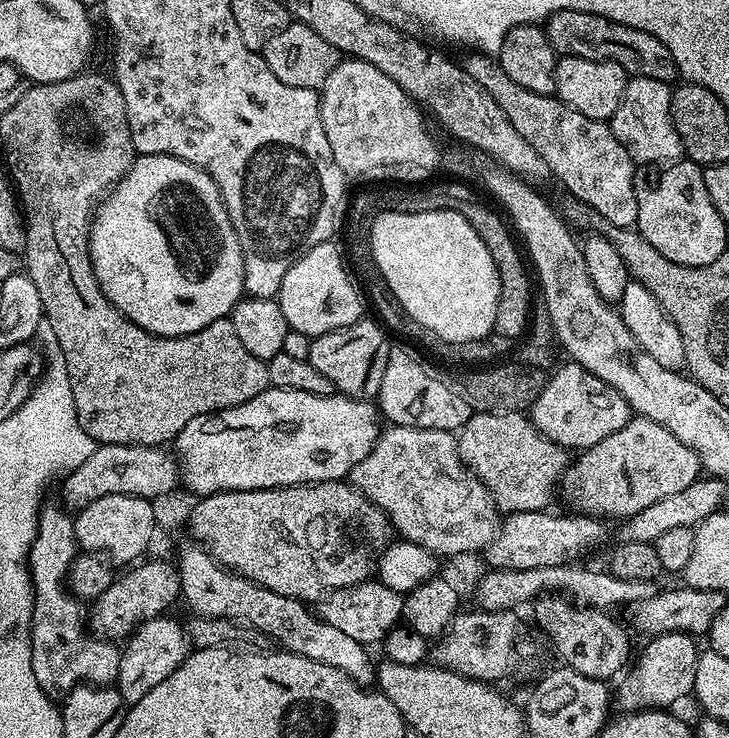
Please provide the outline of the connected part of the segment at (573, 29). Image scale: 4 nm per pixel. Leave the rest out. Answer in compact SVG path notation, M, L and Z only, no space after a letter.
M558 10L553 16L548 17L546 31L548 41L556 51L557 57L609 60L618 62L618 66L625 68L632 76L654 78L669 86L677 83L678 73L674 54L670 54L670 50L666 50L666 46L662 46L662 42L658 42L654 34L634 30L634 26L622 26L618 22L610 22L598 14L582 10Z

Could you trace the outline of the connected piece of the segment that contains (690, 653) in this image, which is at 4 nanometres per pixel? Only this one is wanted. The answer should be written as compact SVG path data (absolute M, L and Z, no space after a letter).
M664 632L647 641L644 653L636 662L636 669L624 680L620 688L620 700L628 710L664 710L675 700L693 695L694 674L698 674L698 658L701 649L696 648L697 637L687 632Z

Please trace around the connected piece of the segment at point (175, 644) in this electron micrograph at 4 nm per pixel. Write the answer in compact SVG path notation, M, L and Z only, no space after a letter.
M165 614L155 616L153 620L148 620L141 624L131 636L127 637L120 654L120 669L115 687L119 688L125 705L131 706L138 702L138 698L146 698L158 682L163 682L165 678L170 678L178 666L188 657L190 651L190 639L185 625L179 624L176 620L171 620L171 615Z

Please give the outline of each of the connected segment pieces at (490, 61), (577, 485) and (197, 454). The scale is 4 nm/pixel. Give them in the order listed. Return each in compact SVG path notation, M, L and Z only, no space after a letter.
M472 50L469 53L469 56L462 60L462 67L466 70L466 74L470 74L470 78L474 78L474 82L478 82L478 86L482 86L482 90L490 98L494 98L498 106L502 106L502 114L510 118L514 130L518 130L518 134L522 134L522 138L526 138L526 142L530 142L530 146L534 146L534 150L542 154L542 162L550 166L555 183L560 183L570 195L577 196L586 207L593 208L599 219L609 220L619 228L635 228L638 218L637 165L632 163L630 154L626 154L622 142L614 138L611 127L603 120L586 118L586 114L578 114L578 110L566 106L557 100L555 95L534 94L534 90L526 90L526 86L518 86L518 82L514 82L514 78L510 78L510 74L502 70L499 59L486 56L479 50Z
M633 415L622 430L614 430L610 438L602 438L594 446L583 449L573 461L566 476L566 488L581 513L597 518L627 518L654 506L661 498L686 490L690 482L701 479L698 454L690 450L666 426L650 422L645 416Z
M269 387L262 394L258 394L258 398L250 398L250 402L242 402L242 406L234 406L227 408L221 412L211 412L208 416L199 416L190 422L186 422L186 426L178 433L174 441L175 451L178 453L178 463L182 471L182 482L184 486L188 486L189 490L196 492L197 497L213 496L216 492L237 492L238 490L262 490L263 488L289 488L295 484L317 484L323 480L344 480L345 477L351 473L354 466L358 466L358 462L362 462L362 458L366 458L366 454L370 454L370 450L376 445L376 439L379 438L382 431L382 420L378 415L378 408L372 400L355 400L349 396L335 395L335 396L319 396L318 394L302 394L302 390L282 390L281 388Z

